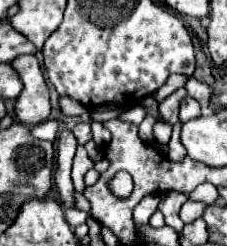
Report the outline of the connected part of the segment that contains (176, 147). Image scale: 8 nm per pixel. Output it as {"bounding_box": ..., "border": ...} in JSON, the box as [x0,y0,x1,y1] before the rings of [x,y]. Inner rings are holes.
{"bounding_box":[167,123,187,161],"border":[[[181,123],[173,125],[173,135],[171,135],[169,153],[167,153],[167,157],[169,157],[171,161],[181,161],[181,159],[187,155],[187,153],[185,153],[185,147],[183,147],[181,141],[179,141],[179,131],[181,131]]]}

